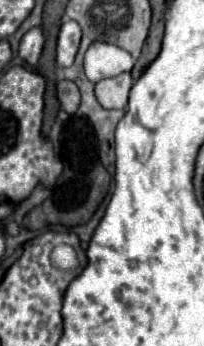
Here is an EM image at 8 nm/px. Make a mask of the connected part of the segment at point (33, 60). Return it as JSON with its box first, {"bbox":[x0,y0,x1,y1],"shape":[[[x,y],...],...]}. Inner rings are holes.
{"bbox":[19,26,45,66],"shape":[[[41,26],[31,28],[31,30],[23,36],[23,40],[21,40],[19,56],[21,56],[27,64],[35,66],[35,64],[39,62],[39,56],[41,56],[41,50],[43,50],[43,42],[45,42],[45,38],[43,38]]]}

